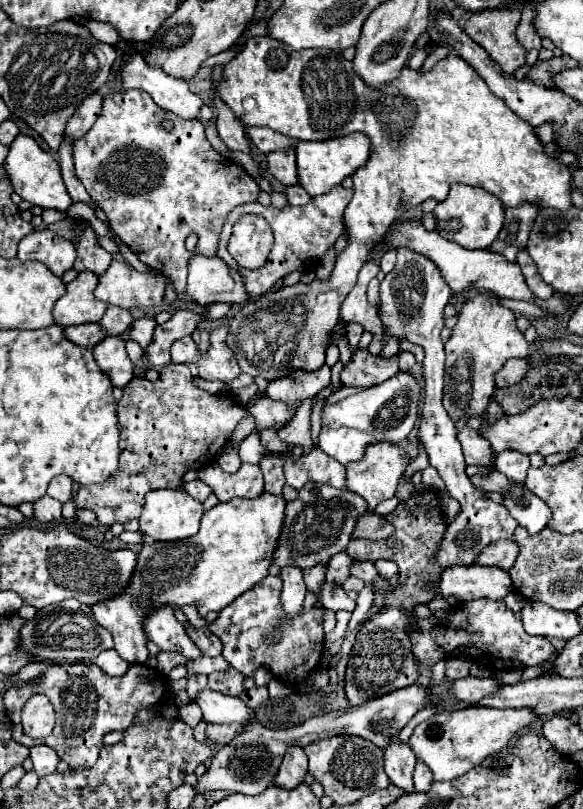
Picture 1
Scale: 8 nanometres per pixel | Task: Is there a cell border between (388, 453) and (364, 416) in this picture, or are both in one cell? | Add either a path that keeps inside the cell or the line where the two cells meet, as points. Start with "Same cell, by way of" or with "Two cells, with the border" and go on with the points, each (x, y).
Two cells, with the border (345, 465), (349, 465), (350, 462), (360, 461), (364, 457), (367, 447), (374, 444), (374, 442), (400, 444)

